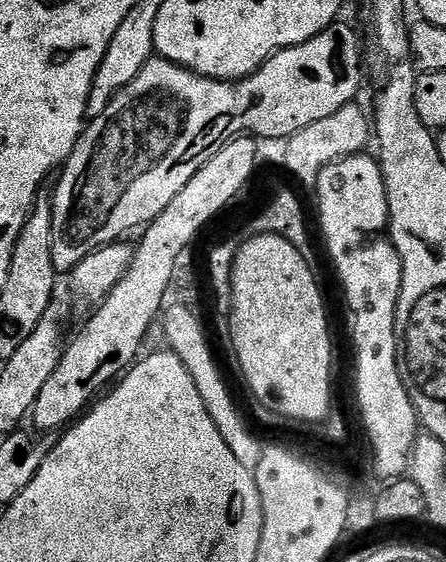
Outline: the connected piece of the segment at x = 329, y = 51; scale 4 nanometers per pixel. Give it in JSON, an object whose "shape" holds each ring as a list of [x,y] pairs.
{"shape":[[[334,22],[330,24],[328,28],[323,29],[319,34],[315,34],[315,38],[311,38],[299,46],[291,46],[281,52],[276,52],[258,72],[251,73],[246,80],[240,82],[212,80],[206,76],[195,74],[186,68],[180,68],[178,64],[173,64],[170,60],[160,58],[149,60],[147,66],[143,66],[143,70],[139,70],[135,82],[125,86],[111,100],[111,106],[107,106],[107,110],[103,110],[103,114],[99,114],[99,118],[89,120],[86,123],[85,130],[75,146],[75,150],[69,155],[69,159],[63,165],[63,171],[60,173],[60,175],[62,174],[61,181],[58,182],[57,189],[51,193],[53,202],[51,258],[55,262],[58,273],[72,273],[74,266],[79,262],[83,262],[83,258],[87,258],[95,250],[104,248],[107,244],[120,241],[125,238],[128,232],[135,231],[134,233],[136,233],[138,230],[148,226],[155,218],[159,218],[159,214],[163,214],[163,210],[167,210],[167,206],[171,206],[171,198],[175,198],[175,194],[179,194],[179,190],[183,190],[183,186],[187,186],[187,182],[191,182],[191,178],[195,178],[197,171],[212,156],[219,154],[219,150],[224,144],[228,144],[230,140],[237,139],[246,130],[248,135],[260,138],[262,141],[265,139],[285,142],[299,130],[303,130],[315,122],[323,122],[323,118],[331,118],[331,114],[335,114],[335,110],[343,110],[343,106],[354,103],[358,99],[357,91],[361,88],[361,40],[357,37],[357,32],[351,25],[341,23]]]}

